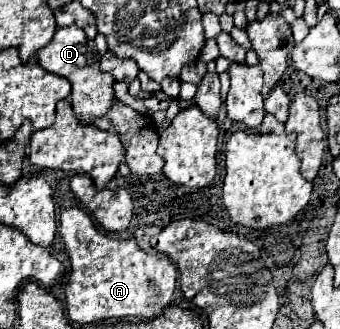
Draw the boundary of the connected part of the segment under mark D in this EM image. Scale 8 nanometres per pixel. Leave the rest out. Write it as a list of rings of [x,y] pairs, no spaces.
[[[77,25],[57,29],[51,43],[37,51],[37,59],[39,59],[39,65],[43,69],[47,69],[47,71],[51,71],[59,77],[69,79],[69,83],[73,87],[71,105],[73,105],[73,111],[75,111],[77,119],[83,125],[93,125],[93,121],[97,117],[103,117],[111,109],[111,105],[115,101],[115,91],[113,91],[115,79],[111,77],[111,73],[103,73],[99,69],[101,55],[95,47],[95,41],[89,41],[85,37],[83,29],[79,29]]]

